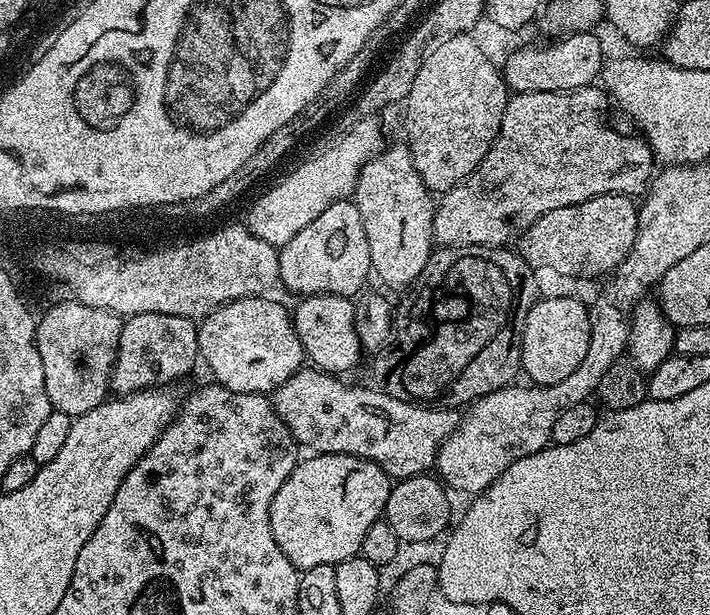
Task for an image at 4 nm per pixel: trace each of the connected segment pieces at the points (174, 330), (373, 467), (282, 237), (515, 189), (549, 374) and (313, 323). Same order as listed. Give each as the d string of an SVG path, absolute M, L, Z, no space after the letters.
M134 314L124 320L122 334L116 351L116 366L112 369L111 391L116 394L141 392L144 388L159 388L171 385L171 380L180 380L195 364L198 364L198 324L174 314Z
M329 452L312 454L307 458L309 460L301 459L297 463L286 482L278 486L274 502L270 502L270 530L274 534L274 542L278 542L278 550L282 550L282 554L286 554L286 558L290 558L298 570L310 566L337 565L357 555L362 538L366 538L366 530L370 530L370 526L383 517L386 498L390 498L393 486L393 481L384 473L382 466L366 458Z
M376 116L357 119L357 124L337 144L302 161L289 176L282 177L273 188L266 189L248 212L247 228L258 234L262 242L282 246L290 242L298 230L306 230L306 226L310 226L322 210L334 206L334 202L349 199L356 191L360 171L366 162L373 160L386 147L384 132L378 121Z
M589 86L569 92L518 92L509 95L508 105L502 114L498 138L490 146L486 158L465 180L455 184L439 197L432 221L435 243L482 244L500 246L512 227L523 230L531 226L542 214L562 206L581 204L602 194L639 197L654 176L654 157L647 140L639 134L627 136L608 125L610 97L603 87Z
M548 296L537 299L524 319L524 329L520 331L520 366L523 375L529 376L531 383L536 386L557 384L562 378L574 374L578 366L582 366L582 358L590 350L590 318L588 317L589 305L575 300L572 296Z
M306 296L292 312L292 325L304 347L304 355L321 372L345 374L360 360L362 347L354 326L355 306L347 296Z

